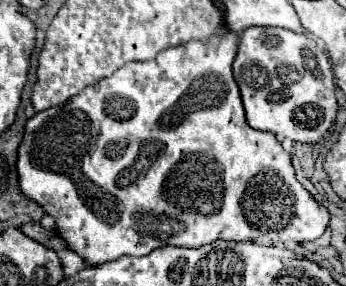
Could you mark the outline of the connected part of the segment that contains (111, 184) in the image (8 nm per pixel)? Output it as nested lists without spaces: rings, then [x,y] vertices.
[[[228,25],[226,29],[228,33],[218,37],[218,47],[202,41],[188,41],[184,45],[164,49],[158,53],[156,59],[142,61],[142,63],[140,61],[128,63],[108,79],[100,79],[98,87],[90,85],[76,97],[68,99],[66,103],[50,107],[46,111],[38,111],[32,119],[26,121],[24,139],[18,147],[18,159],[16,159],[20,191],[30,201],[38,203],[44,209],[44,213],[56,221],[56,231],[66,241],[66,247],[78,253],[88,265],[96,267],[106,261],[120,259],[124,255],[148,255],[154,249],[164,245],[202,247],[204,243],[212,243],[216,239],[258,241],[264,237],[270,237],[272,241],[282,241],[282,243],[284,241],[302,243],[302,241],[314,241],[324,233],[330,221],[330,213],[324,205],[316,203],[316,199],[300,185],[292,167],[290,153],[284,151],[284,147],[272,133],[256,131],[246,123],[240,91],[232,77],[232,61],[238,51],[238,35]]]

